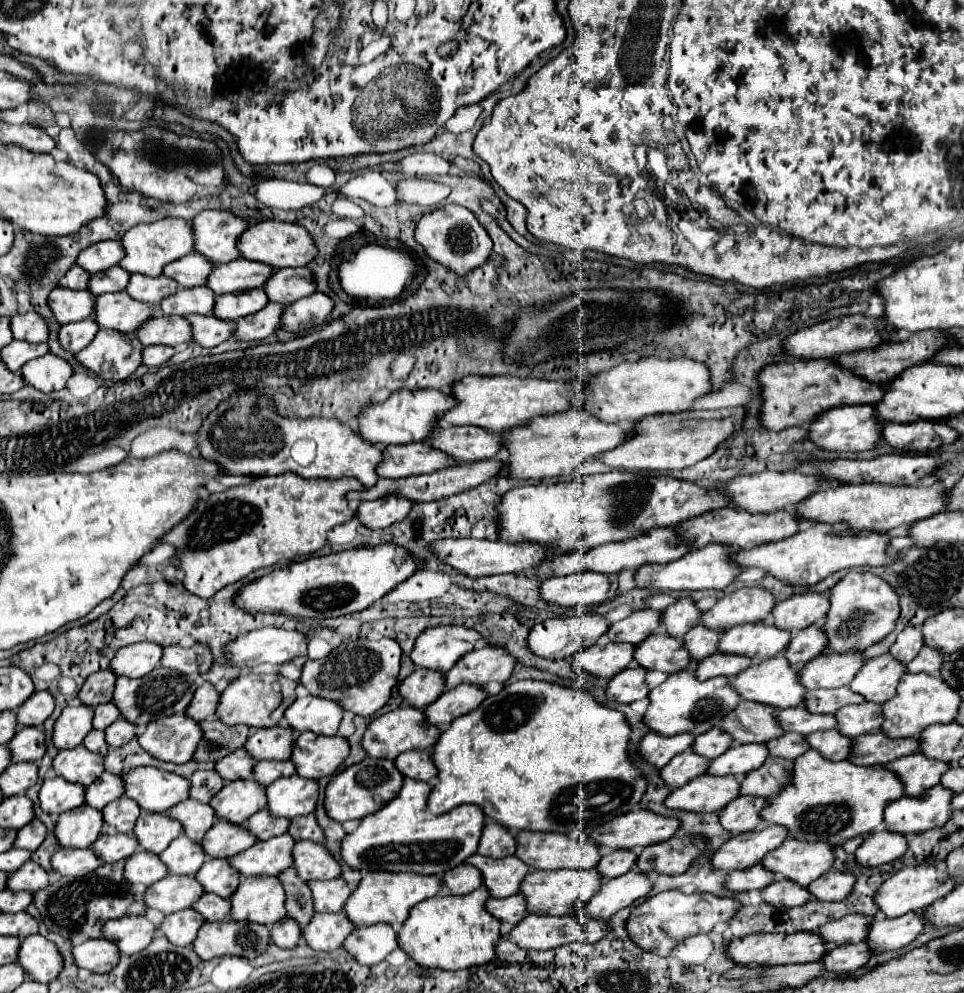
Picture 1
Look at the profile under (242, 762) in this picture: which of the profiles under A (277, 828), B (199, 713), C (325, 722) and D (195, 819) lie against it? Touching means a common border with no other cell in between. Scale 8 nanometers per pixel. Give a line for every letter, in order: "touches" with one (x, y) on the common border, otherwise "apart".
A: apart
B: apart
C: apart
D: apart

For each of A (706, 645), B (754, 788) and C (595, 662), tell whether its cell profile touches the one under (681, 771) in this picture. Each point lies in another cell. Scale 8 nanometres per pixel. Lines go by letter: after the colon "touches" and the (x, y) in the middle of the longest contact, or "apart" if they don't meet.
A: apart
B: apart
C: apart

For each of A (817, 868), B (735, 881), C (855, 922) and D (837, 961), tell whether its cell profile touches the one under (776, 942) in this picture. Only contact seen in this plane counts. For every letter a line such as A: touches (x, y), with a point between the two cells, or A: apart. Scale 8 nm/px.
A: apart
B: apart
C: touches (821, 937)
D: touches (824, 952)

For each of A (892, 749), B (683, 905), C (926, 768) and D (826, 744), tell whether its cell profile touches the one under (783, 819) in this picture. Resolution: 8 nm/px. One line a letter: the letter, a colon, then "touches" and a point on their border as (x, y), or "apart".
A: touches (863, 765)
B: apart
C: touches (897, 776)
D: touches (825, 757)

